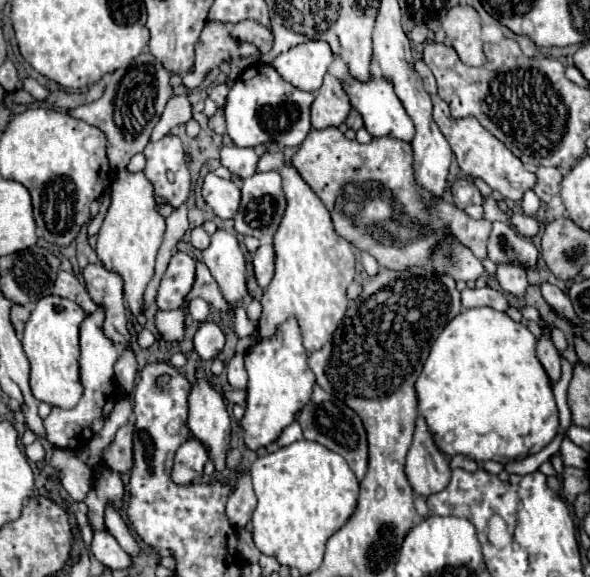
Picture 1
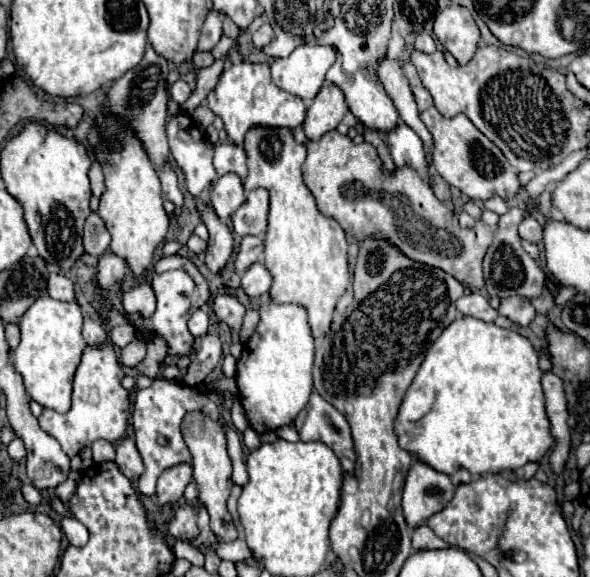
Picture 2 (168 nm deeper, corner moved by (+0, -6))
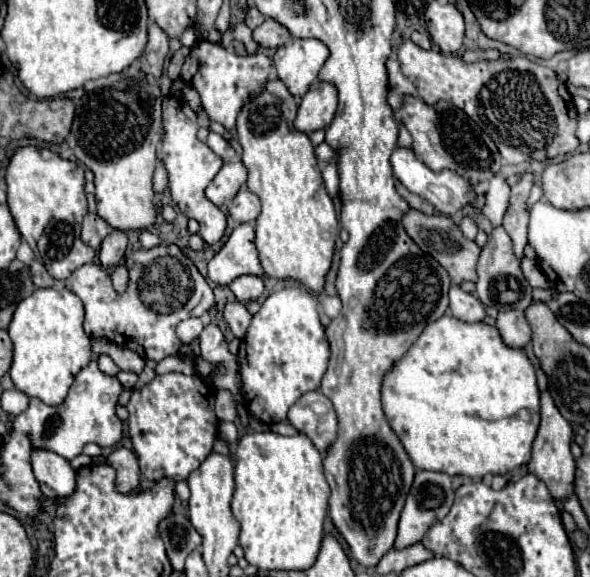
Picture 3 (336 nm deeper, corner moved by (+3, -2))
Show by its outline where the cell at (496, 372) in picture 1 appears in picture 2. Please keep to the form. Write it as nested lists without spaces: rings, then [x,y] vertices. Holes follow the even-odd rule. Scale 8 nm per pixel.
[[[462,316],[430,346],[412,386],[406,390],[406,398],[394,422],[400,446],[444,474],[454,474],[460,468],[466,468],[470,474],[496,474],[516,470],[528,462],[538,462],[554,444],[550,420],[544,410],[540,378],[538,354],[526,336],[472,316]],[[406,422],[414,422],[414,440],[406,440]]]

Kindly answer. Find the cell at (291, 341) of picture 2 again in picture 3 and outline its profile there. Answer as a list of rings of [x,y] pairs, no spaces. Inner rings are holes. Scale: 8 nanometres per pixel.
[[[301,286],[273,292],[253,316],[251,328],[239,346],[243,394],[253,416],[261,422],[285,420],[289,406],[301,394],[319,388],[329,354],[325,326],[317,312],[317,298]]]

